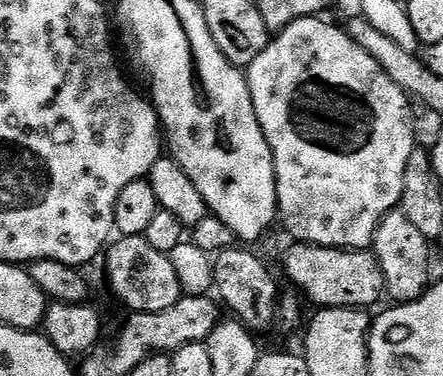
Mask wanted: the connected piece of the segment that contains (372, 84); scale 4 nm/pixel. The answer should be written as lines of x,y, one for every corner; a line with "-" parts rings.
313,16
294,20
283,30
279,31
269,41
268,46
246,67
246,77
250,96
254,104
254,112
258,116
258,124
264,133
264,139
270,144
270,152
276,169
276,205
278,218
284,221
284,230
292,240
297,243
310,245
331,246
340,250
365,250
371,247
374,240
374,232
378,224
392,210
400,205
402,188
406,180
406,164
410,164
410,152
418,149
416,142
416,130
412,127
412,106
408,93
370,56
366,48
357,44
347,29
339,30
328,22
323,22
323,17

